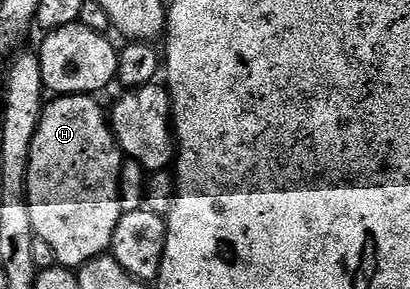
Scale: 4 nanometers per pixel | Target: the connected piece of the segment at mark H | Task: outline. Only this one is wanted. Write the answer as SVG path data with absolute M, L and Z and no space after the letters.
M63 94L54 97L44 103L41 118L37 121L37 131L31 140L29 148L29 163L25 176L25 199L29 201L29 211L31 212L31 224L33 233L38 239L45 241L45 246L54 254L56 265L68 266L70 268L80 268L85 262L97 258L100 254L106 253L113 245L115 228L119 224L122 216L121 208L121 167L123 155L117 146L117 141L113 138L113 127L110 126L106 111L101 111L101 106L97 103L96 97L87 94Z

